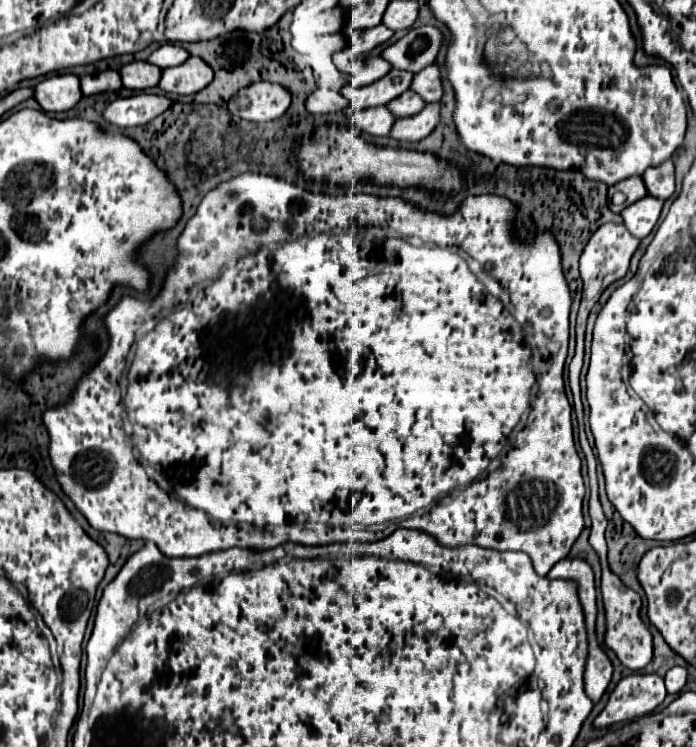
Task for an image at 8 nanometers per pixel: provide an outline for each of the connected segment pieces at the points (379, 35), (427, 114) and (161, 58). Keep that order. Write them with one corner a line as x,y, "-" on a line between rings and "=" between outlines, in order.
378,25
378,27
370,27
370,29
353,29
354,32
348,43
350,47
354,49
354,53
364,53
364,51
372,51
374,47
382,45
384,41
388,41
392,37
392,31
384,25
=
430,103
414,117
396,119
388,137
394,141
416,143
416,141
422,141
424,137
428,137
436,125
438,125
438,103
=
164,43
164,45
160,45
160,47
148,57
148,61
150,61
152,65
158,65
160,69
166,69
166,67
182,65
188,57
190,57
190,53
188,53
186,49
182,49
180,45

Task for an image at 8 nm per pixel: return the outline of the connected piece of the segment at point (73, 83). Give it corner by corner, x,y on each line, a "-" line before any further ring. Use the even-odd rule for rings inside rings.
72,73
48,77
34,87
34,99
48,113
68,111
80,101
80,97
80,79

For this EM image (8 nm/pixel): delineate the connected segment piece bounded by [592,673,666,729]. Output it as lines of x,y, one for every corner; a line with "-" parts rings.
628,675
624,677
604,707
604,711
594,719
596,729
606,729
614,723
632,721
652,713
666,697
664,679
658,675

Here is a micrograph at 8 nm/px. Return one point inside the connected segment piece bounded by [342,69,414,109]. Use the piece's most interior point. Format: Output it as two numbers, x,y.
396,82

